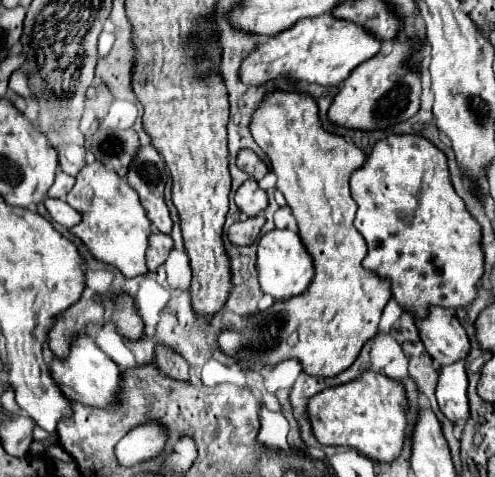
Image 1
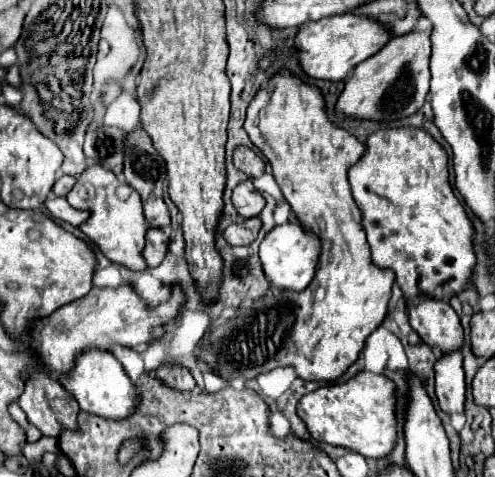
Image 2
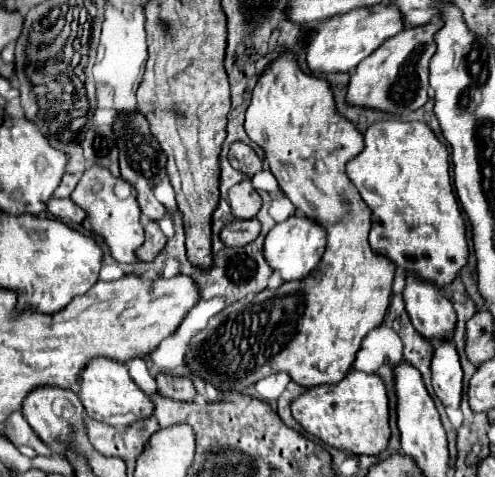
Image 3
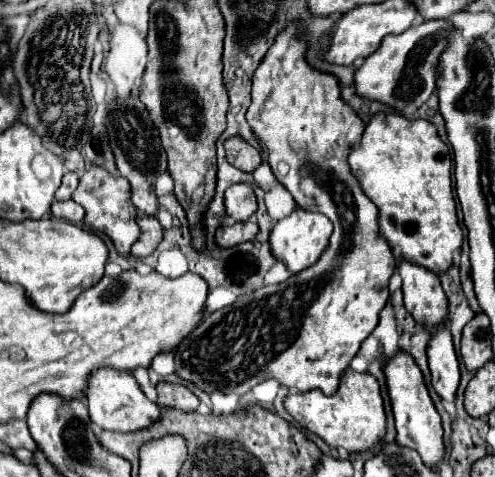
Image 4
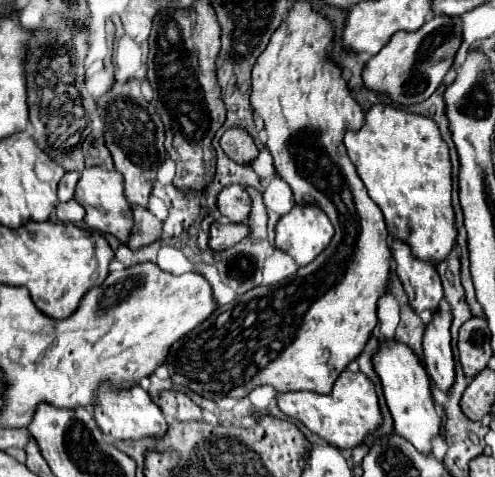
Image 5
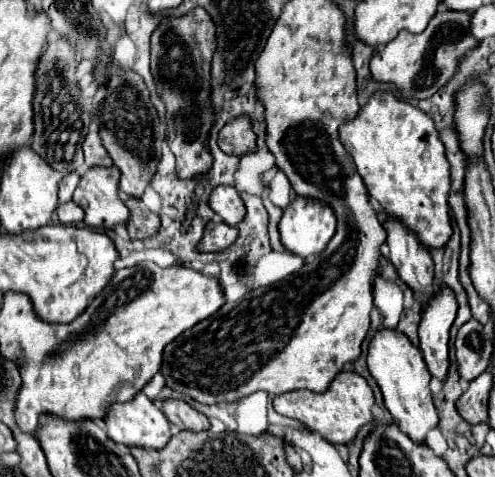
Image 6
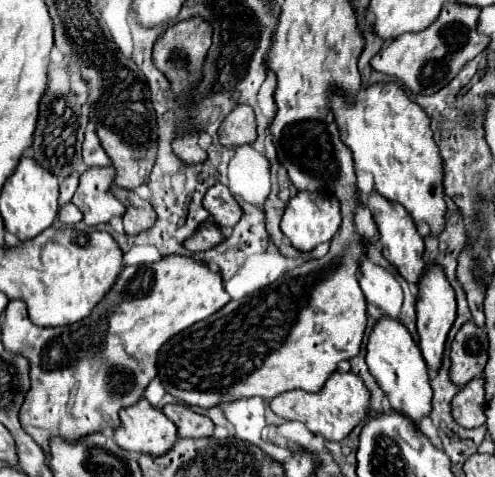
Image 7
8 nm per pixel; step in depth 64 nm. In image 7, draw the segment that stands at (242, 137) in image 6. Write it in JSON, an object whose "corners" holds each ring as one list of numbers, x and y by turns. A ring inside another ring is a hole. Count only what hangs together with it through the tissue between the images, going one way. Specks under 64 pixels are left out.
{"corners":[[238,104,218,128,220,144,234,148,240,144,252,144,256,140,256,120,254,110,246,104]]}

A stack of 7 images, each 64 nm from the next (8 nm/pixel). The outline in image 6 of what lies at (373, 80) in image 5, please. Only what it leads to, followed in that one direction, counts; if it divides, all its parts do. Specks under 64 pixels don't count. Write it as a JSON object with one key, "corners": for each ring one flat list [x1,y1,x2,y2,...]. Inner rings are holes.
{"corners":[[440,6,424,32,400,32,392,42,382,46,372,56,370,72,374,80,394,82,404,100,430,98,454,76,460,58,478,46,478,40,470,34,470,18,472,12,452,12]]}

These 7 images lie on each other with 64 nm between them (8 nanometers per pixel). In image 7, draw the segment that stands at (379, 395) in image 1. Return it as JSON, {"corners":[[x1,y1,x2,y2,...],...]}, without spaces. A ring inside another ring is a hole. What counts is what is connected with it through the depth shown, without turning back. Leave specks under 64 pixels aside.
{"corners":[[334,372,326,380,326,384,320,392,308,394,304,390,290,390,290,392,284,392,284,394,278,394,276,398,272,398,270,408,276,416,280,416,284,420,302,422,310,432,314,432,326,440,342,440,352,432,352,428,356,424,360,424,366,418,368,400,370,400,370,394,360,376,356,376,352,372,348,372,348,374]]}

